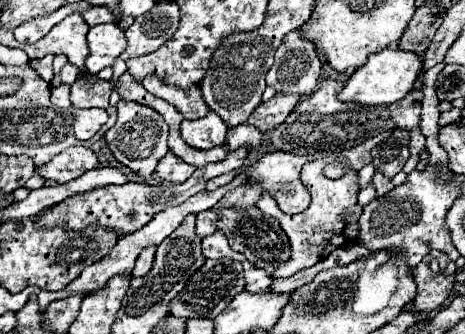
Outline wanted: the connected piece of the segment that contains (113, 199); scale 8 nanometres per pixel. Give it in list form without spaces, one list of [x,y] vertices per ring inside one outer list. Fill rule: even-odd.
[[[238,148],[238,152],[230,152],[228,150],[228,154],[226,154],[224,160],[206,164],[202,168],[196,168],[194,174],[186,182],[182,182],[182,184],[148,186],[148,184],[126,182],[122,186],[102,186],[102,188],[94,188],[94,190],[84,192],[84,194],[70,196],[64,202],[60,202],[60,204],[56,204],[52,208],[46,208],[46,214],[38,220],[38,226],[54,228],[54,226],[66,224],[68,230],[82,230],[88,224],[100,224],[100,226],[106,226],[110,230],[118,230],[122,234],[132,234],[132,232],[140,230],[144,224],[148,224],[164,208],[178,206],[184,200],[188,200],[190,196],[194,196],[200,190],[204,190],[208,180],[212,180],[212,178],[216,178],[216,176],[220,176],[224,172],[230,172],[230,170],[240,170],[246,164],[248,154],[250,154],[248,148]]]

